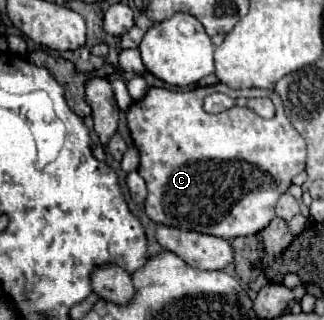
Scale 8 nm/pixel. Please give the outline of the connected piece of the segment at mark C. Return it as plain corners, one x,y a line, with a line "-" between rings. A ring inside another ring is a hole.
218,82
186,92
150,88
144,98
132,102
128,128
140,152
138,172
148,184
144,210
150,220
182,230
204,232
226,240
252,236
270,224
276,216
274,206
280,194
304,170
306,144
286,118
284,104
276,92
258,88
242,90
246,98
266,96
274,102
276,116
270,120
246,106
208,114
202,108
208,92
234,96
234,90

